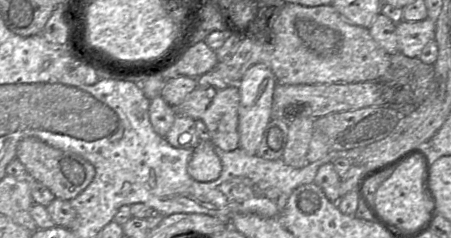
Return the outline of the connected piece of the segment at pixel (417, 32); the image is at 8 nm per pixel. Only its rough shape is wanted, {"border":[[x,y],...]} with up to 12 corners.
{"border":[[430,19],[396,23],[398,52],[418,58],[434,40]]}

